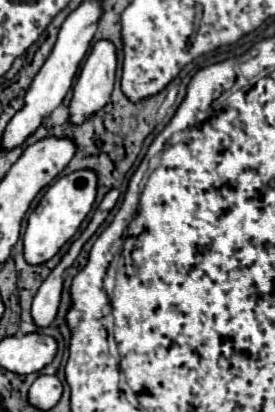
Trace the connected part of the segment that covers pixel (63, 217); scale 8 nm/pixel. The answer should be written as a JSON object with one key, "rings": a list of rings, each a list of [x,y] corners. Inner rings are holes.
{"rings":[[[80,169],[60,177],[46,189],[40,203],[28,217],[28,227],[24,233],[24,257],[28,263],[36,265],[52,259],[58,253],[58,249],[78,231],[78,227],[82,225],[82,221],[94,205],[96,185],[98,175],[92,169]]]}

